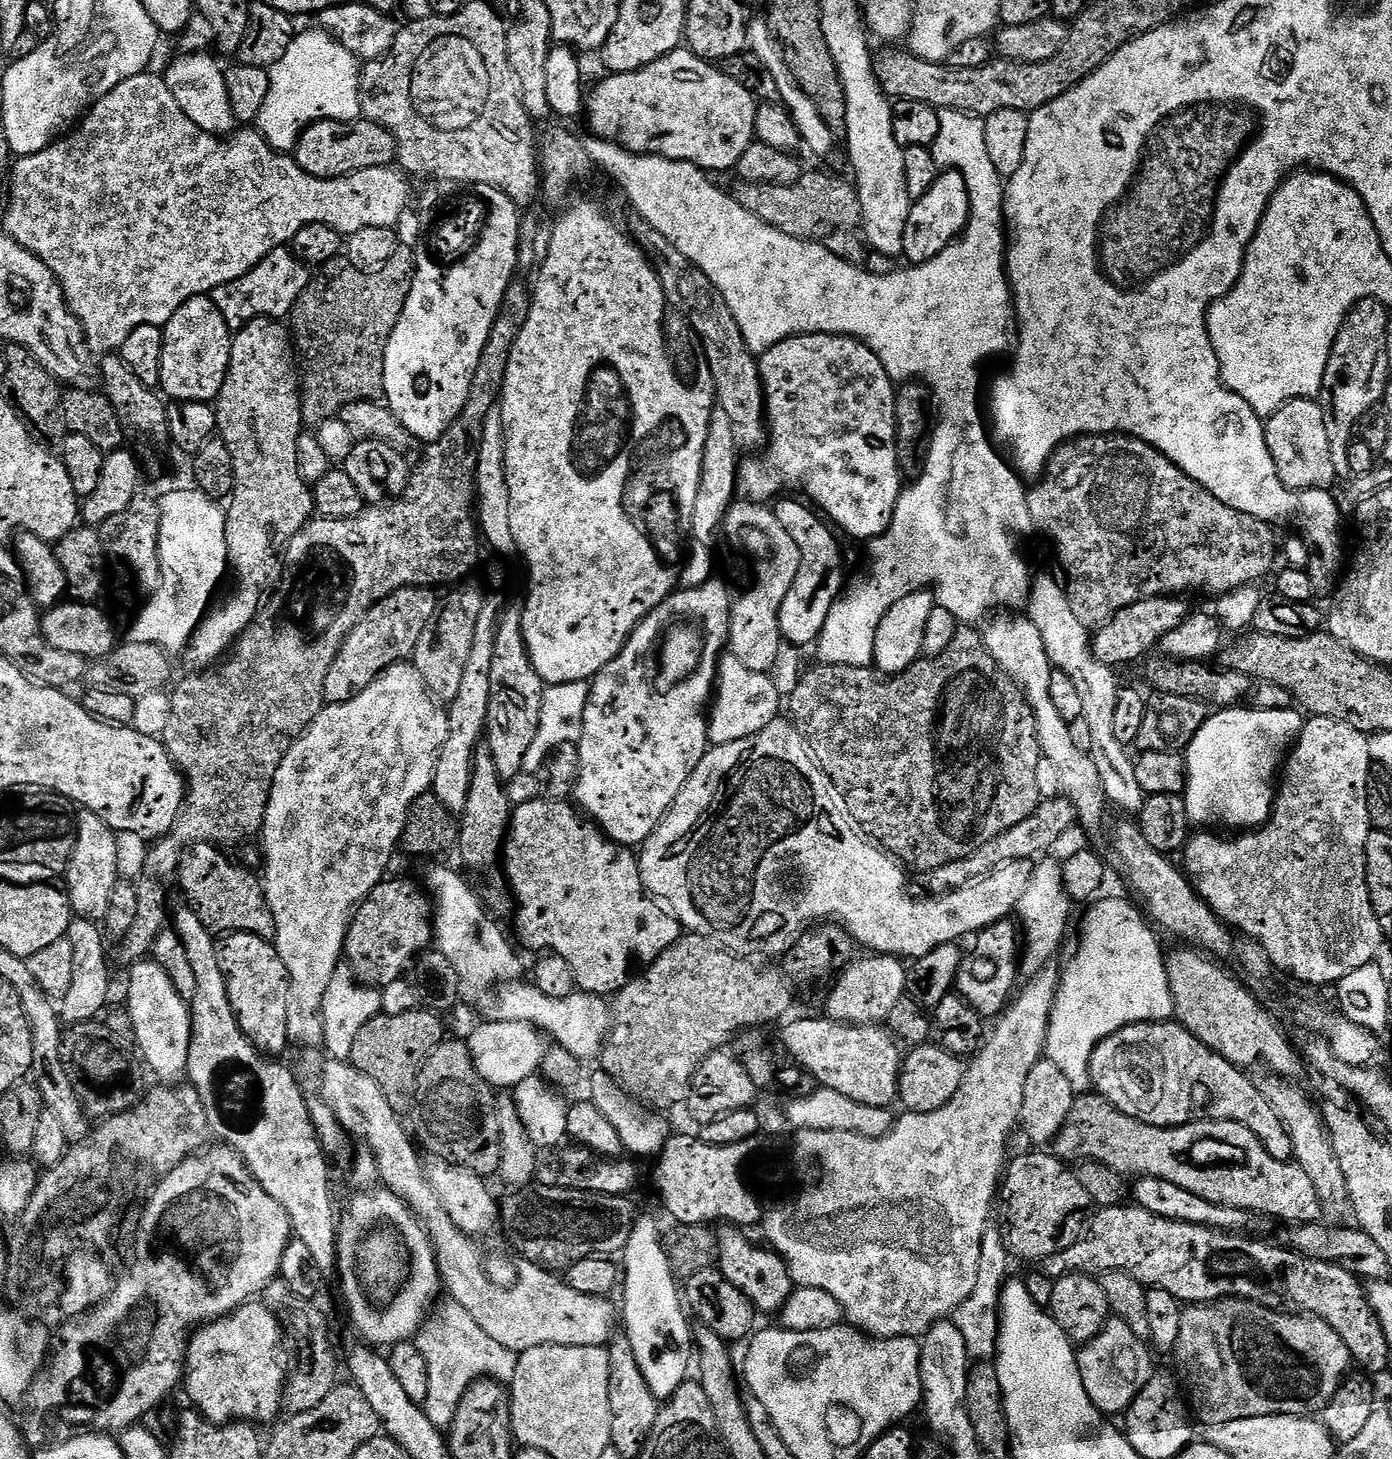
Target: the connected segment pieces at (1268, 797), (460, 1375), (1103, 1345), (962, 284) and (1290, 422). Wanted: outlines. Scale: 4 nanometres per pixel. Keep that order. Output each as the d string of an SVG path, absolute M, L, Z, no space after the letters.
M1237 706L1235 708L1222 708L1213 711L1211 715L1209 715L1208 721L1202 726L1202 730L1198 730L1198 734L1194 734L1194 738L1188 744L1186 749L1188 784L1184 787L1182 795L1186 802L1186 810L1190 814L1193 825L1216 826L1212 824L1221 824L1221 826L1224 827L1221 829L1224 830L1251 830L1260 827L1262 824L1267 824L1269 818L1272 816L1272 806L1276 803L1278 773L1281 771L1282 765L1285 763L1290 749L1300 737L1300 732L1304 728L1304 721L1305 717L1292 706L1284 709L1260 709L1253 706Z
M453 1302L442 1304L421 1329L418 1343L422 1358L426 1358L426 1371L430 1373L430 1391L422 1405L424 1413L436 1428L448 1430L451 1429L466 1390L470 1390L474 1382L485 1378L499 1380L505 1386L511 1385L520 1357L514 1350L494 1342L462 1306Z
M1109 1319L1108 1325L1076 1354L1076 1365L1082 1374L1082 1386L1086 1394L1090 1394L1090 1402L1094 1407L1105 1414L1127 1413L1134 1398L1138 1398L1142 1386L1146 1386L1146 1382L1150 1382L1154 1375L1151 1355L1153 1356L1153 1353L1149 1345L1134 1338L1134 1330L1130 1330L1126 1322Z
M941 111L938 138L931 146L934 162L940 169L957 172L962 174L962 178L966 178L966 190L970 194L970 218L968 219L967 226L964 228L964 235L959 240L955 240L950 246L946 246L946 250L942 250L942 254L930 258L930 262L904 266L884 277L868 273L866 268L859 264L842 262L842 258L830 254L830 250L823 243L799 240L790 234L782 234L782 230L778 230L774 226L754 218L754 214L750 214L750 210L746 210L736 201L735 195L728 193L727 196L722 189L715 188L708 181L711 180L709 173L690 162L667 160L661 156L639 156L637 152L621 148L619 144L613 144L611 140L599 138L585 139L584 149L588 152L589 158L592 159L593 165L597 169L605 168L608 171L609 178L624 191L625 198L632 203L632 208L636 211L635 215L639 219L645 220L654 230L658 230L658 234L662 234L662 238L666 238L666 242L670 242L679 252L686 254L688 261L698 270L702 270L702 274L706 274L706 278L710 278L710 282L714 282L714 286L720 291L722 298L726 298L726 306L730 306L730 310L742 330L742 338L746 338L746 346L752 353L759 354L771 348L776 348L778 342L789 340L795 336L817 336L819 332L827 336L855 336L856 339L862 340L867 348L874 350L874 354L878 354L886 374L893 382L907 382L917 379L928 385L934 397L935 411L936 408L940 411L940 424L938 420L938 423L933 427L932 441L930 442L930 450L926 458L924 472L919 480L908 486L912 488L905 487L901 491L896 503L896 509L894 510L894 518L890 522L888 529L867 545L868 552L872 555L872 569L868 572L868 581L865 584L860 582L854 585L853 588L851 585L841 595L840 599L836 601L836 607L832 609L830 618L826 620L826 626L814 648L814 651L820 655L820 658L818 658L819 663L869 667L874 661L876 631L882 622L882 618L886 618L886 614L894 605L902 602L902 598L906 598L915 592L931 589L933 587L931 584L936 584L934 596L938 601L939 607L954 609L956 619L961 625L976 624L980 619L983 621L985 617L995 613L997 610L1023 609L1028 603L1028 596L1032 593L1034 572L1028 569L1028 560L1020 553L1020 540L1016 536L1024 536L1028 531L1033 531L1034 528L1030 506L1028 505L1029 489L1027 487L1024 488L1025 481L1015 467L1003 455L1000 457L996 453L997 445L990 439L990 432L986 427L985 417L984 420L980 417L980 363L983 360L990 359L991 356L1000 356L1003 352L1011 353L1018 339L1018 325L1014 315L1012 286L1006 271L1006 221L1004 218L1004 189L1006 187L1006 180L1005 177L998 174L998 170L994 170L994 162L990 159L990 153L986 151L986 130L984 129L983 119L978 116L970 116L966 112Z
M1319 399L1291 400L1283 404L1274 415L1267 417L1264 425L1266 446L1270 450L1270 458L1274 458L1274 466L1278 470L1278 478L1293 492L1309 492L1315 488L1331 489L1332 483L1338 480L1334 470L1334 458L1330 458L1330 434L1326 434L1326 416L1324 406Z

